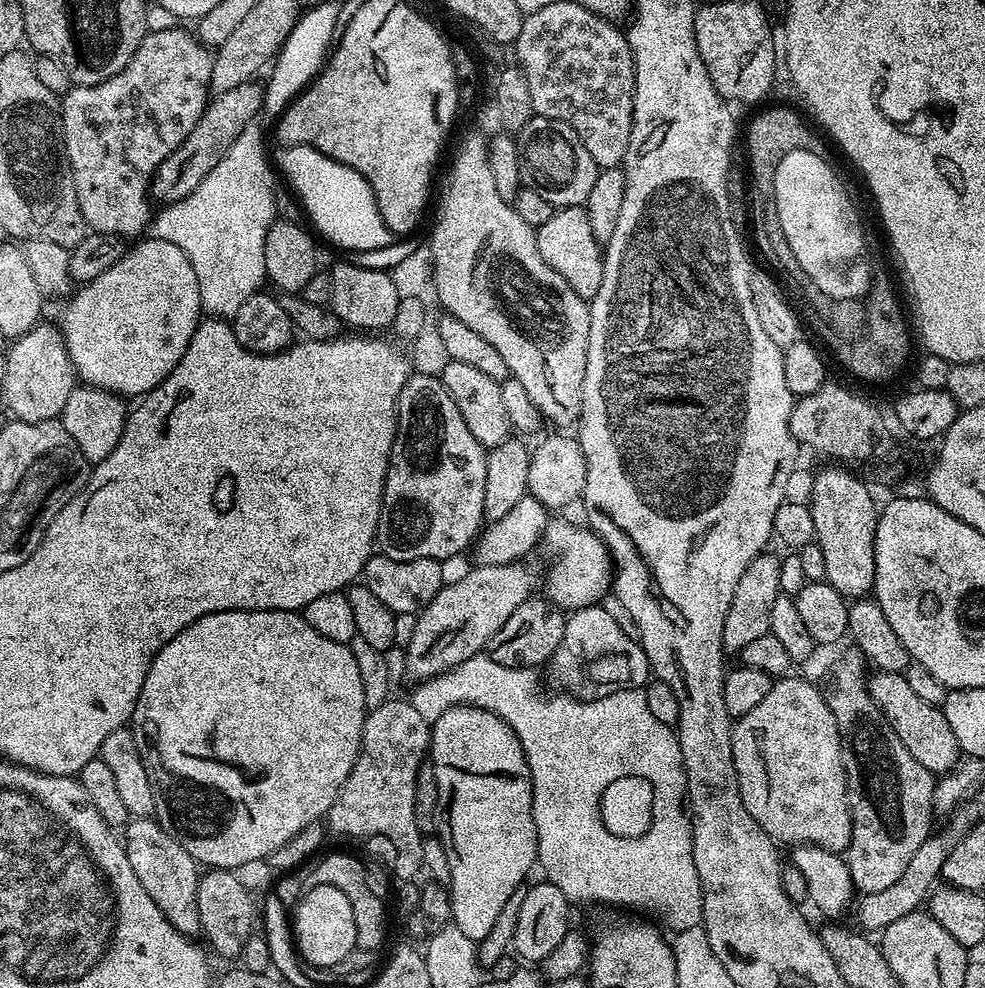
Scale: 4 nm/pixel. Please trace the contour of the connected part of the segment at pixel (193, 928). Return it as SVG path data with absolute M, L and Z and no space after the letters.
M154 818L129 819L123 832L122 843L128 861L134 874L138 874L138 882L142 882L146 894L154 898L158 910L162 910L162 914L170 922L170 926L174 926L174 930L189 938L199 937L201 930L196 895L201 873L198 871L196 859L186 854L179 842L170 838L170 834L166 834Z

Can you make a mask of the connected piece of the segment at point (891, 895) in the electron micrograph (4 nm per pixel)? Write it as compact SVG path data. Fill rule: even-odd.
M929 835L928 840L922 842L922 846L918 846L918 854L914 854L914 858L910 858L910 866L906 866L906 870L902 870L898 882L886 886L886 890L861 895L855 901L856 920L861 924L859 927L865 933L879 933L886 926L890 926L890 922L898 922L898 918L906 918L906 914L917 911L927 901L930 893L937 887L940 871L942 866L946 866L946 858L954 843L953 837L936 835Z

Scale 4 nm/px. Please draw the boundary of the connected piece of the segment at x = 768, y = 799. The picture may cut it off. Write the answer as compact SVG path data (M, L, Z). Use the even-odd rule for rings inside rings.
M792 675L773 681L771 692L733 723L731 753L734 754L742 802L747 813L776 843L786 842L788 846L814 844L843 853L852 837L852 816L847 800L848 777L841 754L840 731L823 691L806 679Z

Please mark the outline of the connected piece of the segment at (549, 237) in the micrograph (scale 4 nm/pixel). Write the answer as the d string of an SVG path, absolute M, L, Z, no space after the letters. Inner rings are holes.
M583 207L555 209L552 217L536 229L536 241L542 262L546 262L550 270L558 270L558 274L566 278L574 294L591 302L598 294L598 286L602 286L604 254L602 246L594 238L594 230L590 230L587 211Z

